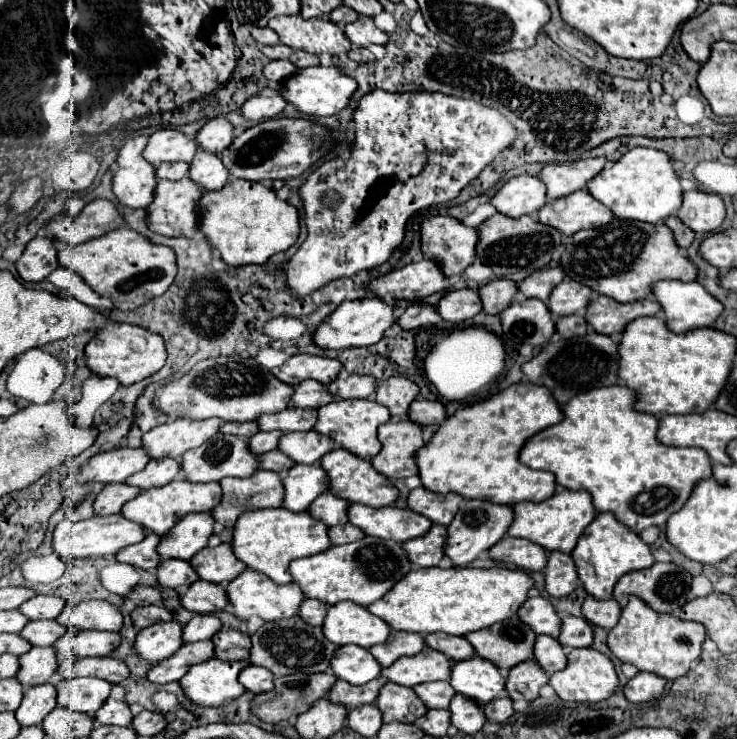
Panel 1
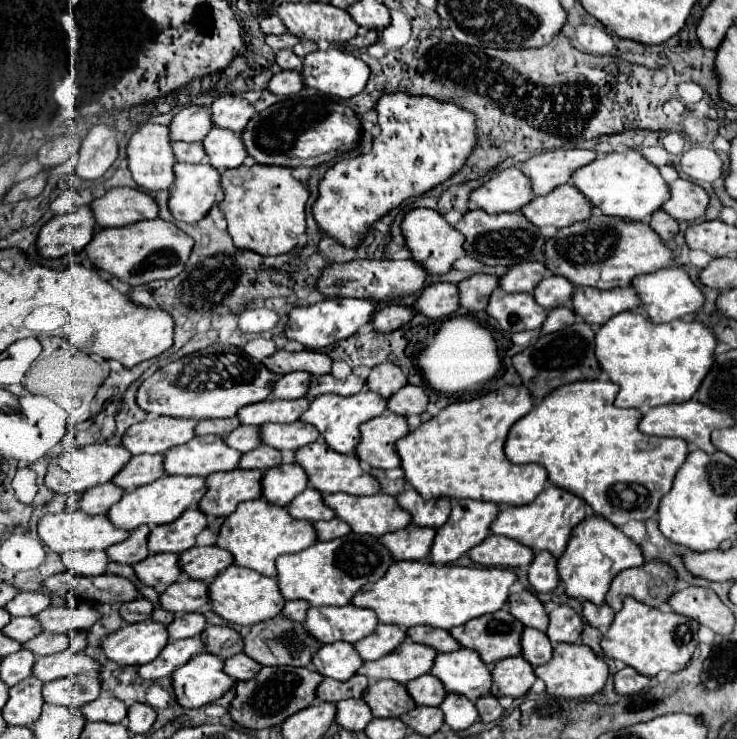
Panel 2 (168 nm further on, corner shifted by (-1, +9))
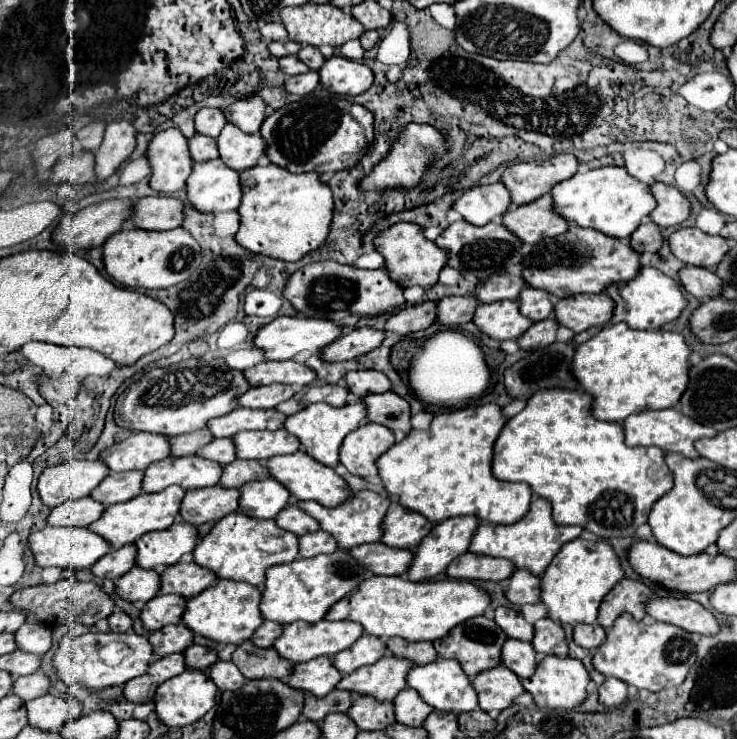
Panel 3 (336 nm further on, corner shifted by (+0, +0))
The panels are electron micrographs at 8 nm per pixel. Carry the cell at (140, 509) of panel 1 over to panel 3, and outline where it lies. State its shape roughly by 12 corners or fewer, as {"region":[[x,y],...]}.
{"region":[[177,485],[107,507],[87,529],[111,549],[167,529],[185,491]]}

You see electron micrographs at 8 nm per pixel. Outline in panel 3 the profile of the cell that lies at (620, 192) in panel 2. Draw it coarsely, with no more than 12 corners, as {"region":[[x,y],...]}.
{"region":[[623,167],[553,185],[567,223],[627,239],[655,209]]}

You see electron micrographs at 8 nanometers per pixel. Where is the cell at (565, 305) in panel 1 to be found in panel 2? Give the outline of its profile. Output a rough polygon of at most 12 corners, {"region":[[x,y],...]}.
{"region":[[546,276],[534,288],[546,310],[570,304],[574,284]]}

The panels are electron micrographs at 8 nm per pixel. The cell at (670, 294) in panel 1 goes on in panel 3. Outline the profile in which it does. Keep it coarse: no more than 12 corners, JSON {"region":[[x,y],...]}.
{"region":[[651,265],[607,295],[607,325],[659,329],[687,305],[681,287]]}

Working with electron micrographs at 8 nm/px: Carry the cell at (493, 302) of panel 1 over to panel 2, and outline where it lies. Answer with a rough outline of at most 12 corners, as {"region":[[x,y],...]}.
{"region":[[474,274],[458,284],[466,310],[486,310],[498,276]]}

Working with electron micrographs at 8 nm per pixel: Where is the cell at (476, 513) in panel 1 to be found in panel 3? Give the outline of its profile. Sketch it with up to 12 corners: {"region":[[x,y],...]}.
{"region":[[477,517],[437,523],[417,545],[407,579],[443,573],[467,551]]}

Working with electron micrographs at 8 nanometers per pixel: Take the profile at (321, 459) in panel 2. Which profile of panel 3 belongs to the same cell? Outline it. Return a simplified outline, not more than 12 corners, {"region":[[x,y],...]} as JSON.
{"region":[[305,451],[265,461],[297,499],[337,507],[351,493]]}

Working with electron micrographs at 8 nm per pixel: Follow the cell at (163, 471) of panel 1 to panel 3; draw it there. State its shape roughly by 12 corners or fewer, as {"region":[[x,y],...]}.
{"region":[[143,471],[109,473],[89,497],[103,505],[141,493]]}

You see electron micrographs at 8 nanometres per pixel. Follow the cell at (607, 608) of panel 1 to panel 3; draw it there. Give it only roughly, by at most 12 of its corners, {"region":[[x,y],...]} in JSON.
{"region":[[597,623],[575,625],[573,641],[585,649],[597,649],[605,629]]}

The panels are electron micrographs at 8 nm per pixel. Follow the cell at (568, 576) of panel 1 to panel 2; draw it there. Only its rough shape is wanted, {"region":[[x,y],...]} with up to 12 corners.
{"region":[[536,552],[528,578],[536,592],[558,586],[558,558]]}

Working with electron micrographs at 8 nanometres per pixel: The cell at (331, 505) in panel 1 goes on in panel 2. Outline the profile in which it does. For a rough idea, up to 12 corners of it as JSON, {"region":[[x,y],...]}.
{"region":[[306,488],[288,512],[304,520],[330,520],[336,514],[322,494]]}

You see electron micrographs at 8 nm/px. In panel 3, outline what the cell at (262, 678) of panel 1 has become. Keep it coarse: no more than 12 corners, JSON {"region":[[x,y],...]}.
{"region":[[227,661],[211,665],[209,677],[221,691],[245,683],[241,671]]}

